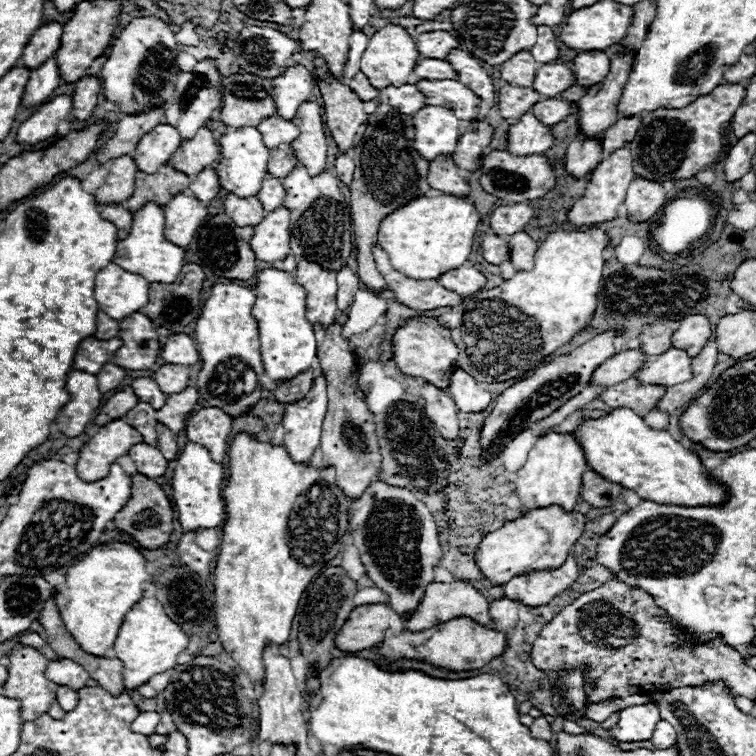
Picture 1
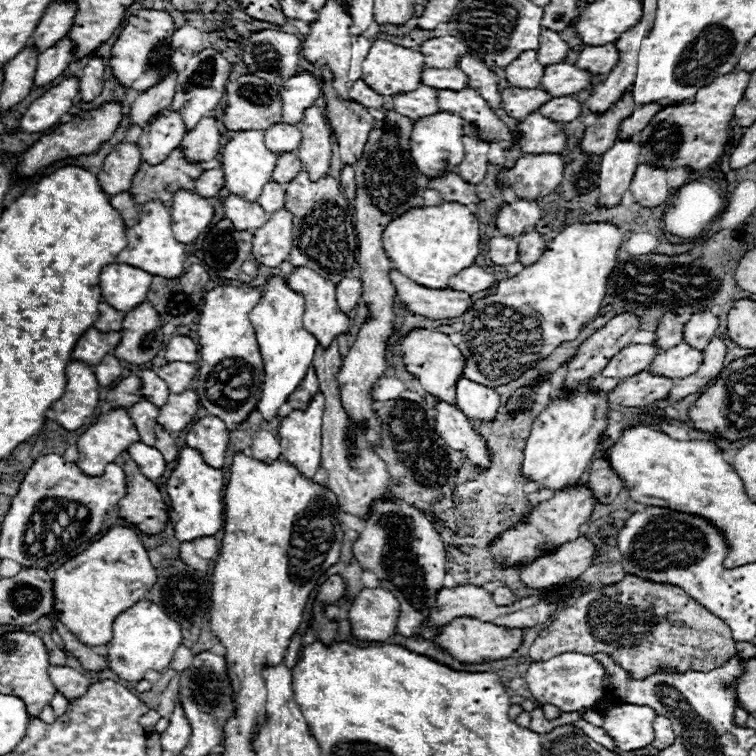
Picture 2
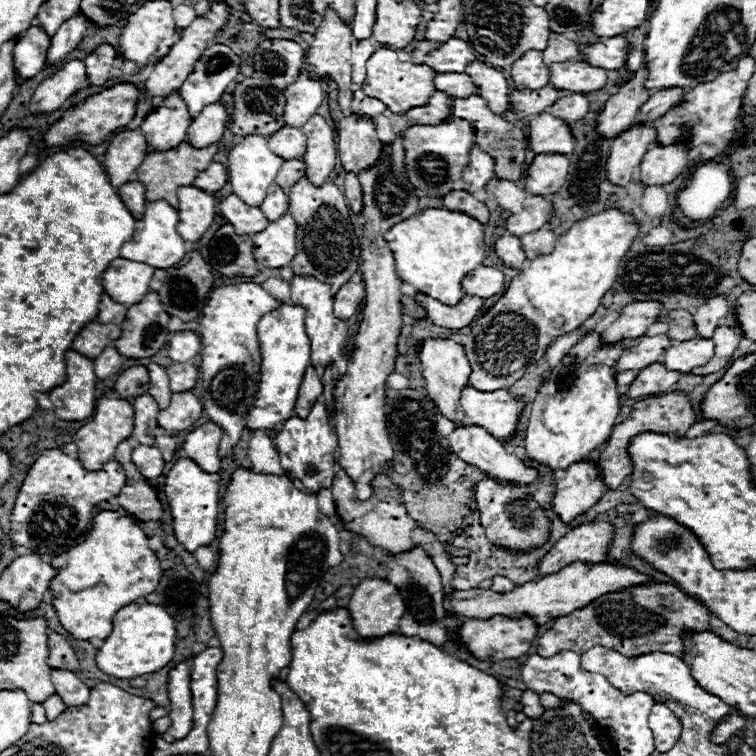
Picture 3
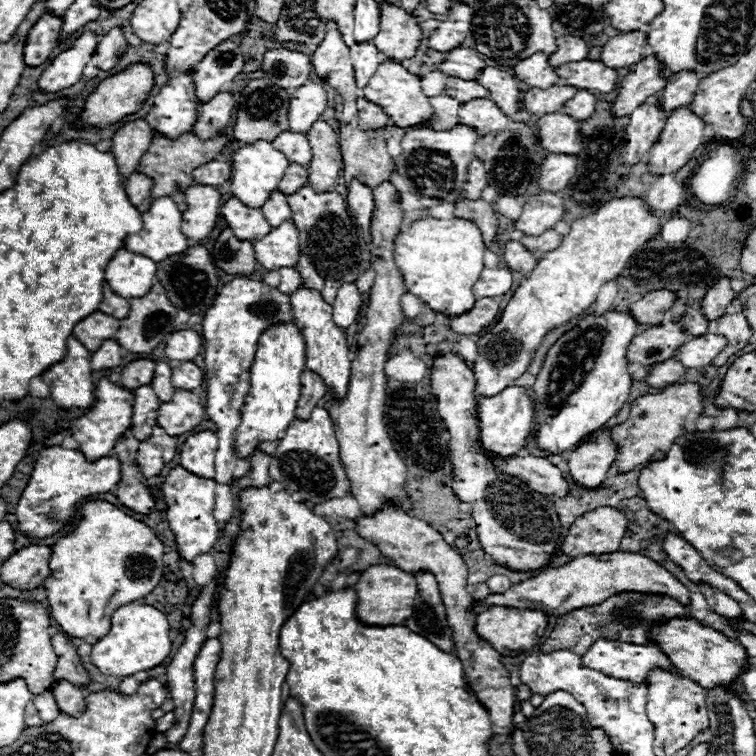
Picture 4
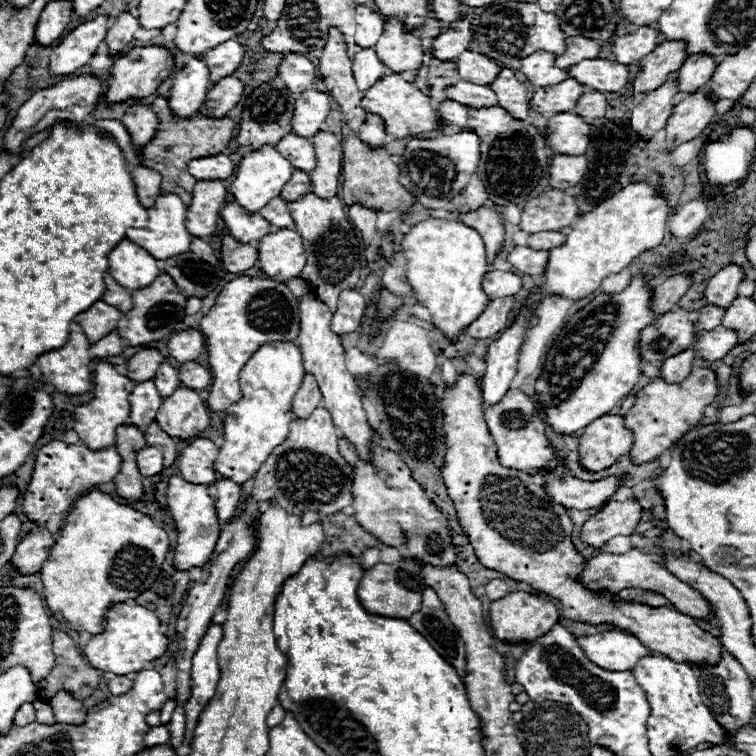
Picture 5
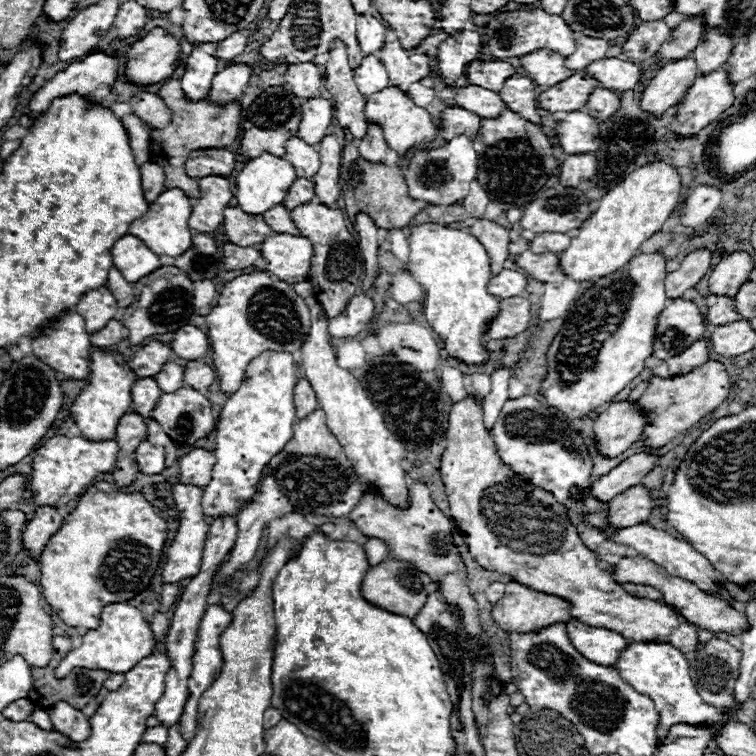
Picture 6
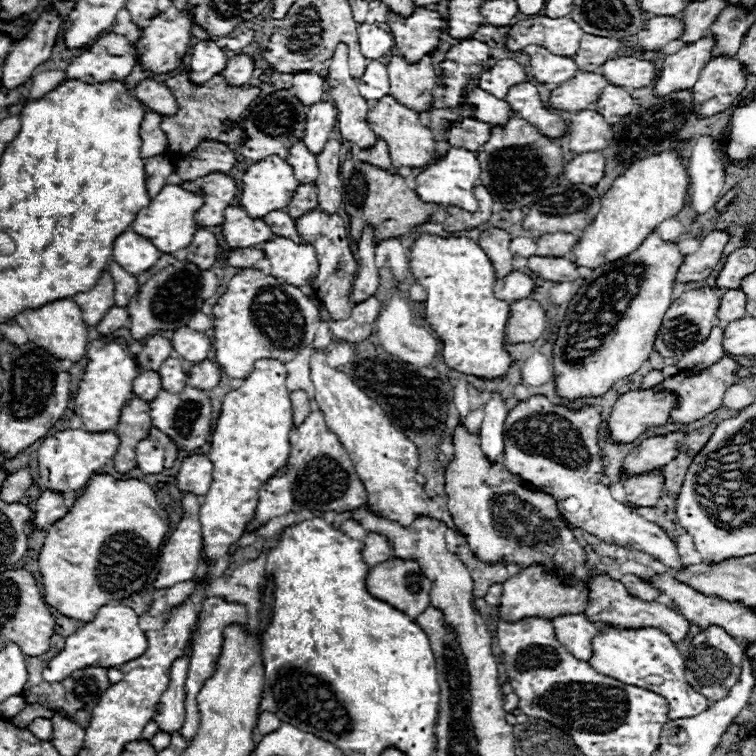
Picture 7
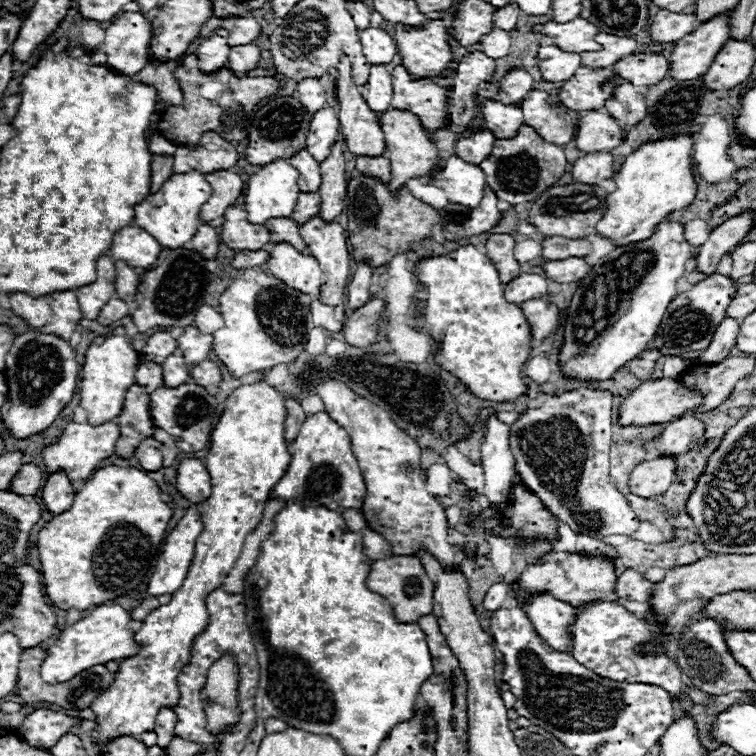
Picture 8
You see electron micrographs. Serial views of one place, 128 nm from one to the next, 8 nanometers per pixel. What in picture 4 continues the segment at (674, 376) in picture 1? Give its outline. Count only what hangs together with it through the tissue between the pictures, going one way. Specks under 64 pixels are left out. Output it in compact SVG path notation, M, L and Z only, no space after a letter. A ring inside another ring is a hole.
M704 334L688 340L680 352L676 352L676 360L680 360L686 368L704 368L712 364L712 360L728 346L722 334Z

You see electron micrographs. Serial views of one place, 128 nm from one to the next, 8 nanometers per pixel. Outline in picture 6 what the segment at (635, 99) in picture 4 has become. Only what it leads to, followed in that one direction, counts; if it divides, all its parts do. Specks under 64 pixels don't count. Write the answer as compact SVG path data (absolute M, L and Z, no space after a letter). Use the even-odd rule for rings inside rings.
M700 16L684 18L674 30L672 38L666 40L666 44L660 48L660 60L678 60L688 56L700 42L704 34L704 20Z

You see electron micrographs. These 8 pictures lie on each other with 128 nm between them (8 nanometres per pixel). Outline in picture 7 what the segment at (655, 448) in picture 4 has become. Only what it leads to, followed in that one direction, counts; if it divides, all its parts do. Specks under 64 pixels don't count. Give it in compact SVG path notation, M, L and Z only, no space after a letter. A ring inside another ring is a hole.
M724 356L722 360L718 360L716 364L704 368L704 370L680 370L676 376L666 378L662 384L658 384L656 390L662 390L662 388L674 390L674 394L678 396L678 402L676 402L676 408L670 412L670 418L678 424L690 424L722 406L724 392L734 384L734 380L736 380L734 372L738 372L738 370L740 370L740 364L736 360Z

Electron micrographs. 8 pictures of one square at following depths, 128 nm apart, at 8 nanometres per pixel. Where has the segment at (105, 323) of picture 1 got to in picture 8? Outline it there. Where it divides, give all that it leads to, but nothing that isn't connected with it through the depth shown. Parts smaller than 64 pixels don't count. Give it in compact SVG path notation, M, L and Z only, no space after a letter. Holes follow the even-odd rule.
M116 260L116 292L118 298L132 300L138 292L138 284L140 284L140 272L136 268L130 268L126 262Z

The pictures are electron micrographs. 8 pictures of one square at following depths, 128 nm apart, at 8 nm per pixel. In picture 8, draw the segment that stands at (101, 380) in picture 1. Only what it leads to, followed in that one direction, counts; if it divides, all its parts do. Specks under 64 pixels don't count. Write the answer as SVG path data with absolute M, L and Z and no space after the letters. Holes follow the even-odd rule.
M112 298L112 300L108 300L108 304L102 308L102 312L100 312L100 316L98 316L96 320L98 320L102 326L110 326L112 322L116 322L116 320L128 316L128 314L130 314L130 310L128 310L126 302L120 300L120 298Z

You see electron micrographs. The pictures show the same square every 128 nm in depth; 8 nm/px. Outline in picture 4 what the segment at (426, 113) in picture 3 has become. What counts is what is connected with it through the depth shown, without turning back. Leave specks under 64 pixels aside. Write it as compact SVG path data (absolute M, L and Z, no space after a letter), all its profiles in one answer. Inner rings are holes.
M446 94L434 96L434 98L432 98L432 108L434 108L434 116L432 116L432 120L428 122L430 128L450 130L450 128L454 128L456 124L460 124L460 120L458 120L460 102L458 102L456 98L450 98L450 96L446 96Z

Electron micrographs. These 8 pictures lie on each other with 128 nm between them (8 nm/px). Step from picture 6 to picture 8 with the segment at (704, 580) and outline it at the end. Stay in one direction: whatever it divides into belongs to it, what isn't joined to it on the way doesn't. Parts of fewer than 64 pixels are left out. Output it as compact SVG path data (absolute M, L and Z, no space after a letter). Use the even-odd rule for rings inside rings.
M588 386L566 392L562 396L548 398L542 406L524 412L520 420L510 428L510 448L522 484L528 490L532 490L534 496L540 496L544 506L558 518L558 522L570 526L578 534L596 538L614 534L632 536L640 524L640 520L628 506L624 494L620 494L608 480L610 444L612 444L612 392Z

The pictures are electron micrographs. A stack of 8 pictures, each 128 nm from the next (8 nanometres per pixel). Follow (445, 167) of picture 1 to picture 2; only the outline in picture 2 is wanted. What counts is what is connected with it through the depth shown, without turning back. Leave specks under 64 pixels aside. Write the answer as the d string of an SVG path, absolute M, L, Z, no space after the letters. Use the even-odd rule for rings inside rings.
M446 174L444 178L436 178L430 182L432 188L436 188L440 192L440 196L446 202L460 202L460 204L478 204L480 198L472 192L472 186L468 182L464 182L458 174Z

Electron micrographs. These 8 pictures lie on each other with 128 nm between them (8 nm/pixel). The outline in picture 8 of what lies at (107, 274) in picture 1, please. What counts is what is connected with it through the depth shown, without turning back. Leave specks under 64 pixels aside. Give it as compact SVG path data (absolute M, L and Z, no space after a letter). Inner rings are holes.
M130 224L128 228L116 232L114 242L110 246L110 256L114 260L124 260L132 268L148 270L156 262L160 250L162 246L152 234L144 232L144 228L140 226Z

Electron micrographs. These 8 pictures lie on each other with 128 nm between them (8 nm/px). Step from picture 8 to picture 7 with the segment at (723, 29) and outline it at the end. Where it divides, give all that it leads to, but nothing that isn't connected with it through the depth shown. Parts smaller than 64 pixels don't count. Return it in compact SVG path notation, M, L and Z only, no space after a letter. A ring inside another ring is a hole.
M714 36L696 40L694 44L684 44L676 54L664 58L660 76L654 82L654 92L664 96L672 90L692 88L700 76L700 70L712 58L712 48L716 44Z

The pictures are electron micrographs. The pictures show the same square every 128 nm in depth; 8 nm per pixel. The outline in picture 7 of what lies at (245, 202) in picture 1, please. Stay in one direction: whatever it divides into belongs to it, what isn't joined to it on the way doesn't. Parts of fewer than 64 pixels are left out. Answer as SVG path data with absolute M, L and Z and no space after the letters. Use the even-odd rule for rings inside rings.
M232 206L224 212L222 234L230 248L254 248L274 236L264 220L252 220L242 206Z

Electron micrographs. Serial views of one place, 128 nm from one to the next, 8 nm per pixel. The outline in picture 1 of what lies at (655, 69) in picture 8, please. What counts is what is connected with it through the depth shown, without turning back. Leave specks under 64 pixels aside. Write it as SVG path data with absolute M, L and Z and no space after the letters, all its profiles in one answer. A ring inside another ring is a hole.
M548 63L538 68L532 88L546 98L556 98L574 84L576 84L576 76L566 64Z

